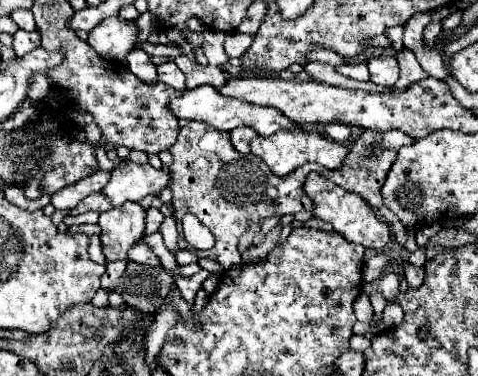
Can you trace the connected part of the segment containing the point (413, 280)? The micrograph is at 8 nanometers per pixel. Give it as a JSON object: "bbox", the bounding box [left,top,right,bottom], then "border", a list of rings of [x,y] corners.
{"bbox":[391,255,425,288],"border":[[[391,255],[391,257],[403,263],[405,277],[409,287],[418,288],[423,285],[423,279],[425,279],[425,269],[423,269],[423,267],[411,267],[411,265],[409,265],[407,261],[403,261],[399,255]]]}

